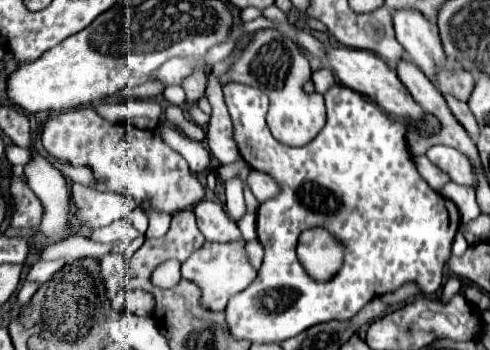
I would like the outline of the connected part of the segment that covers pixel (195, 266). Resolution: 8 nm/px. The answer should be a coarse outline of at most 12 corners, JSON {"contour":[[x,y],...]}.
{"contour":[[241,238],[203,244],[181,276],[203,290],[205,308],[229,298],[257,278]]}

